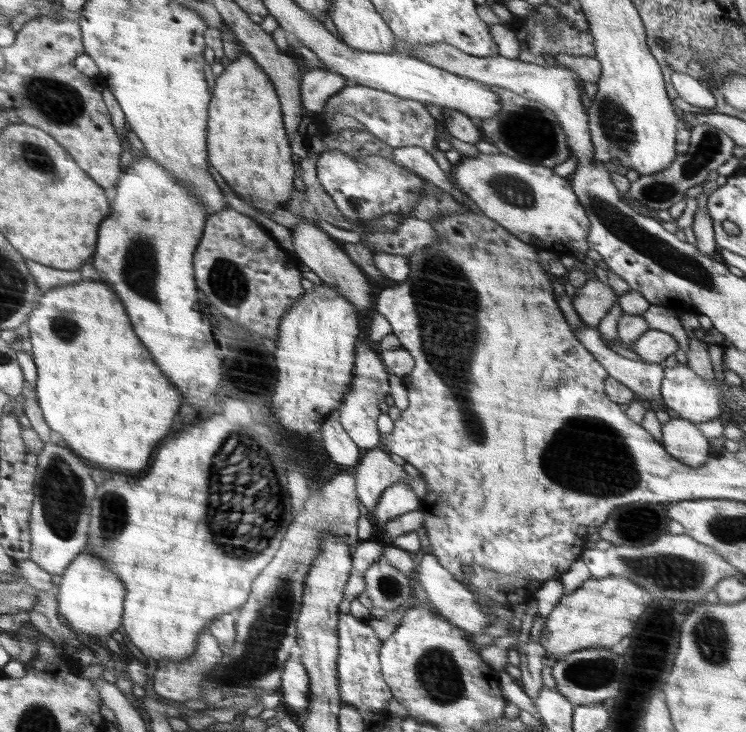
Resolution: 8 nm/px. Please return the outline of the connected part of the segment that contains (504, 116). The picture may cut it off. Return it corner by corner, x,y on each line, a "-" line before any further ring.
493,86
501,100
501,110
487,119
476,119
475,124
483,134
483,140
494,144
502,154
507,154
520,162
545,165
553,168
571,156
565,132
560,121
537,100
530,100
516,92

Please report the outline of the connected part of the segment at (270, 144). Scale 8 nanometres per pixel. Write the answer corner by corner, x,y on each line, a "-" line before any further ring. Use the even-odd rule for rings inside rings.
241,51
219,77
213,78
213,81
215,85
209,108
209,138
207,138
210,164
214,164
214,168
226,180
226,184
238,194
238,198
244,200
250,207
272,215
291,199
292,178
294,178
292,152
286,138
287,132
284,132
282,108
281,104
278,104
279,96
274,92
275,85
264,68
246,51

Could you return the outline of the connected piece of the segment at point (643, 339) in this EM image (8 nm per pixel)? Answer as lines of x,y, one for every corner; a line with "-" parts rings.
648,329
630,348
644,363
663,363
679,349
675,338
662,330

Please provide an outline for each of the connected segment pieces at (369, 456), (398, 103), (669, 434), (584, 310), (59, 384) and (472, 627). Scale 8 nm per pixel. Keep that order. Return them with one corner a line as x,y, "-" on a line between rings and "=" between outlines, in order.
382,444
366,451
364,457
356,464
353,475
357,497
370,514
377,507
386,488
390,488
395,482
406,481
412,492
420,499
428,494
427,484
422,477
418,479
408,475
403,466
390,459
=
349,83
340,92
334,94
323,106
324,115
346,114
353,116
364,124
364,128
371,132
378,140
385,141
393,149
418,146
427,150
438,163
444,173
452,173
453,165
446,157
446,152
436,147
437,121
428,113
424,103
419,100
400,98
395,94
376,90
364,85
=
672,418
661,425
661,433
661,443
680,462
696,468
710,458
708,439
689,420
=
591,278
576,289
572,302
578,316
586,325
598,327
619,298
608,283
=
78,282
72,286
62,286
56,290
46,292
46,296
42,296
42,300
38,300
42,304
36,304
35,309
26,320
30,329
30,338
32,344
31,356
37,366
37,381
35,386
35,398
38,401
38,406
43,412
43,417
48,423
48,426
63,438
63,444
74,454
88,460
88,464
100,464
104,468
110,470
118,470
122,474
128,476
138,476
150,462
150,456
154,452
154,448
158,446
158,442
170,432
172,420
182,404
182,396
178,394
178,390
166,380
166,376
158,370
158,366
154,364
150,352
142,346
142,342
138,340
138,336
132,330
132,324
126,316
126,310
120,302
120,298
116,296
116,292
112,288
108,288
104,282
=
425,553
417,561
414,578
425,590
429,602
435,606
439,614
445,617
450,623
466,630
471,634
479,634
489,626
489,618
482,612
481,606
475,601
472,592
463,585
459,578
445,569
436,555

